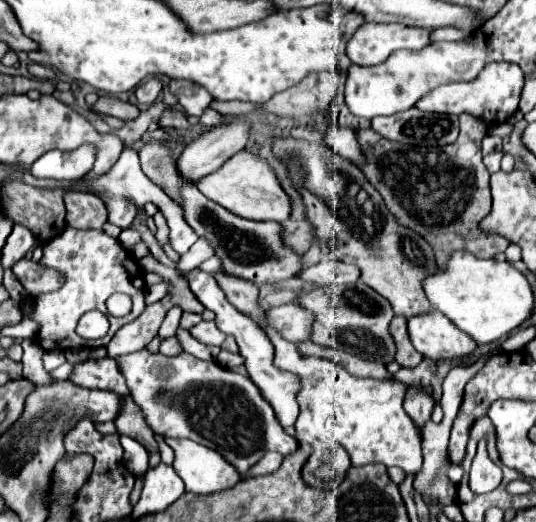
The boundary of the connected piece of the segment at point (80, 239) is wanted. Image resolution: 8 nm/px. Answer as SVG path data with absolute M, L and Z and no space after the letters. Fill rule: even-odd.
M66 227L60 237L54 237L44 245L44 255L40 265L48 269L56 269L64 277L64 285L52 293L40 293L30 301L28 317L38 323L36 339L44 349L72 349L72 347L106 347L114 333L124 325L134 321L144 311L144 273L140 271L138 263L134 261L134 271L128 271L124 259L132 259L132 255L120 245L118 239L108 237L104 231L80 231ZM112 293L128 293L132 297L132 311L126 317L112 317L106 309L106 299ZM98 309L108 315L110 331L106 337L96 341L86 341L76 335L76 325L86 311Z

